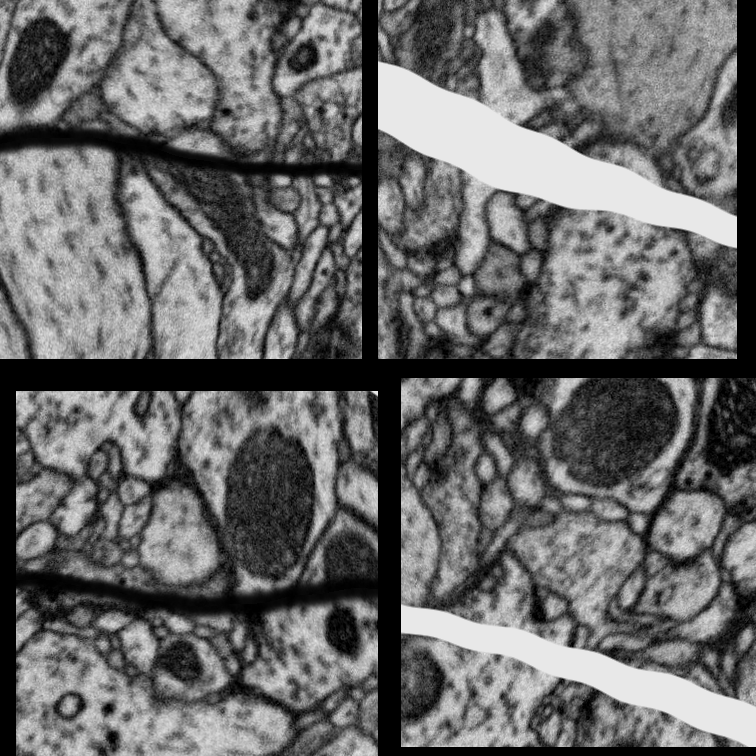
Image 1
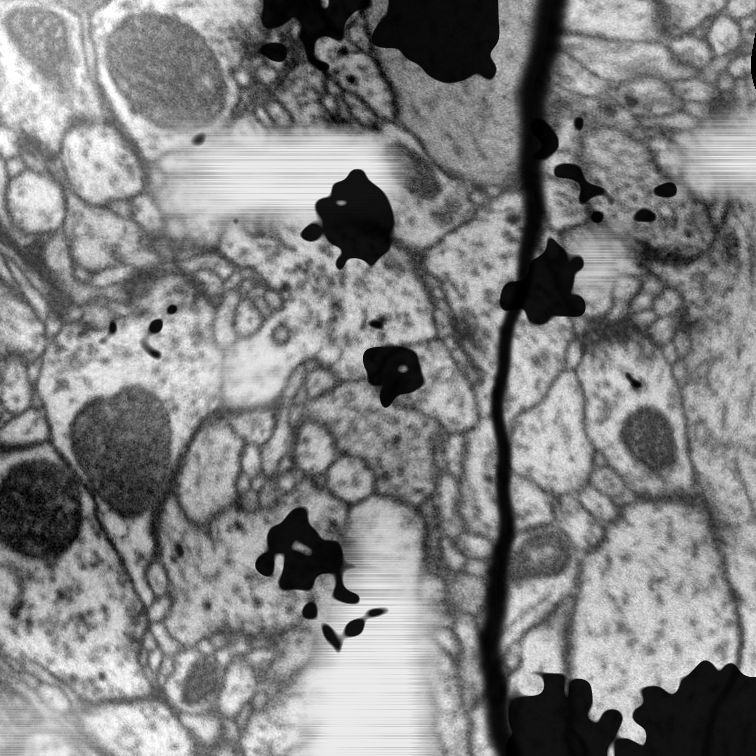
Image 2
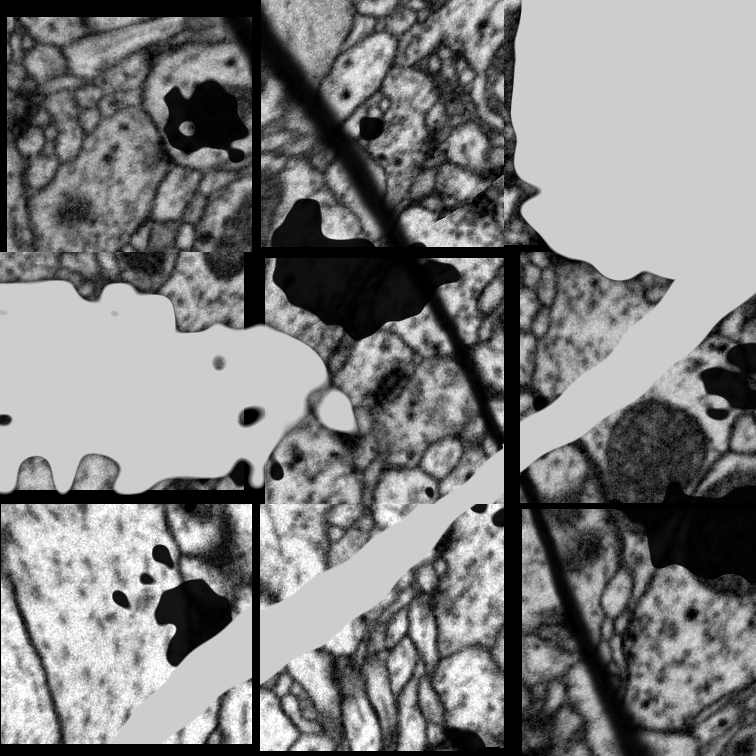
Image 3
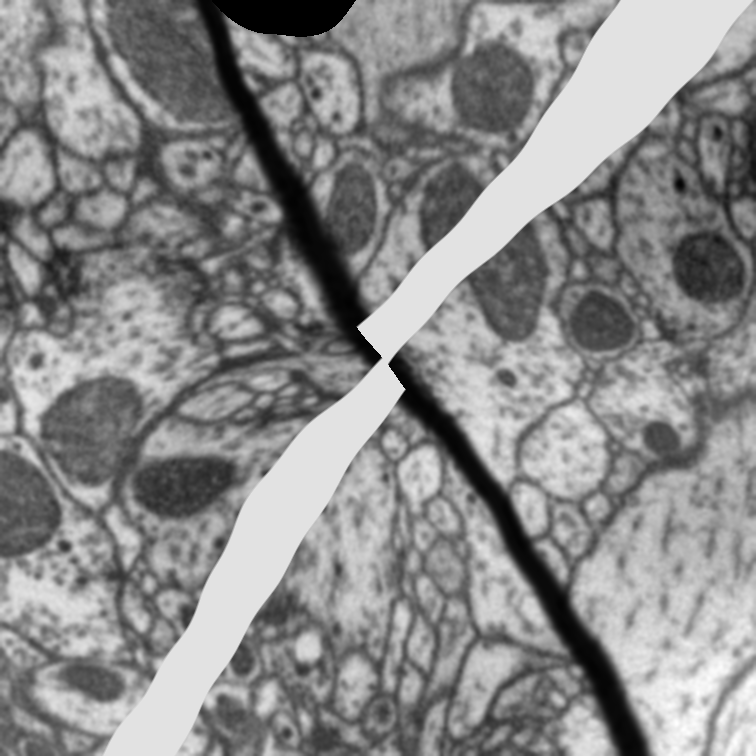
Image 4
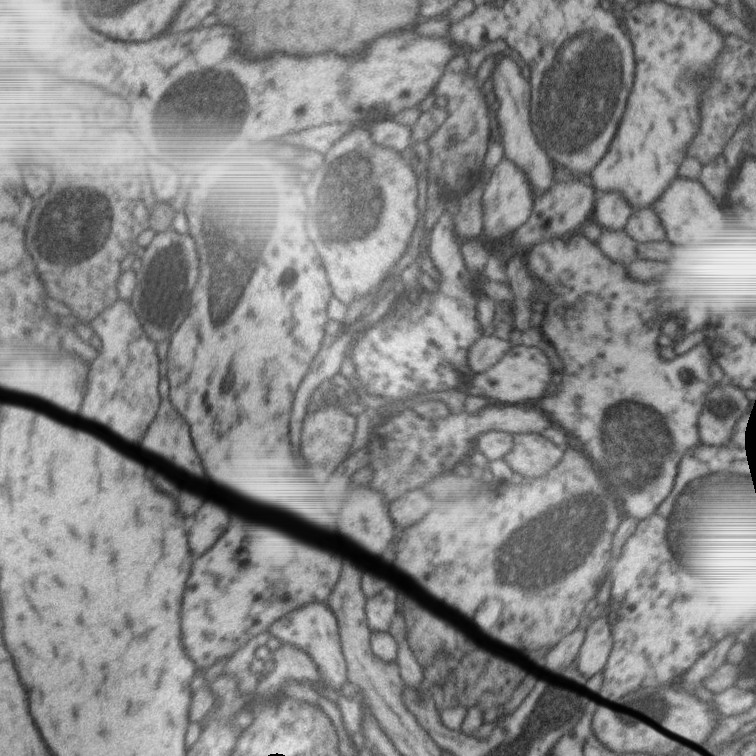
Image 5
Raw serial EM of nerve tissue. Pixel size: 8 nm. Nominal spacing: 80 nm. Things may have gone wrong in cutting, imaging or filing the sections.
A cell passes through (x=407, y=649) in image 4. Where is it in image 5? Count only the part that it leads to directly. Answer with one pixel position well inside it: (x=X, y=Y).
(x=379, y=611)

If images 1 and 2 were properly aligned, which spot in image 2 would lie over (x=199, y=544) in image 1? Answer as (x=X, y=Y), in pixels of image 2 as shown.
(x=188, y=491)

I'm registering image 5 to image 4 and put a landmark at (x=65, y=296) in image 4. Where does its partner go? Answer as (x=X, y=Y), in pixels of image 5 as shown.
(x=662, y=321)

